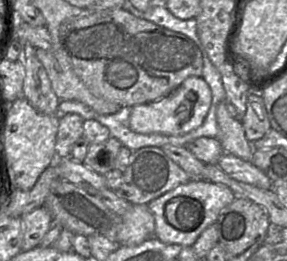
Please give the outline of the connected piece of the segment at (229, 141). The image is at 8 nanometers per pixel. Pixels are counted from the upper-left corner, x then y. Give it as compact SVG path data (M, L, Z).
M226 100L218 105L216 118L218 124L217 139L224 153L252 163L254 142L249 142L246 139L242 123L230 115Z

